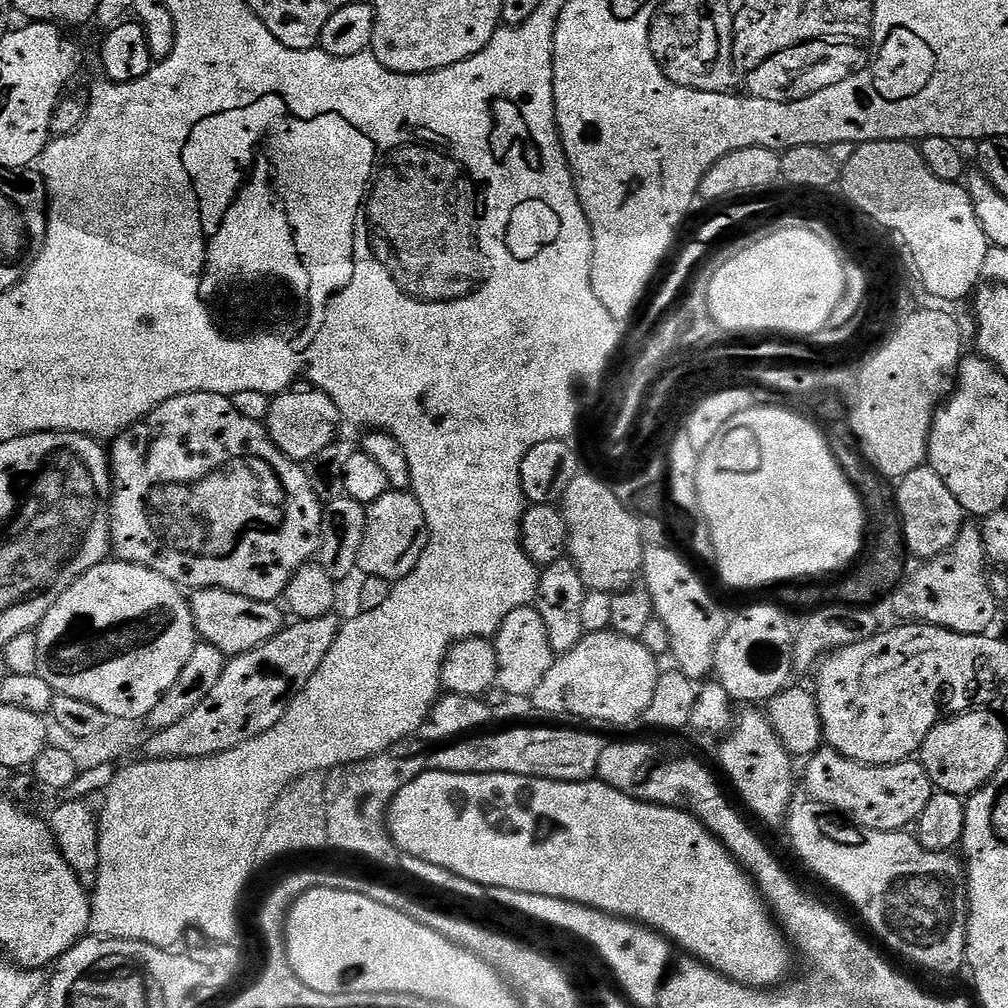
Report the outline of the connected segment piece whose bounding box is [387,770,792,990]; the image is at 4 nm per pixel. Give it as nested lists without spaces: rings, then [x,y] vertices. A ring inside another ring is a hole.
[[[424,772],[414,782],[402,786],[398,794],[392,799],[388,807],[388,832],[392,842],[405,856],[413,856],[440,866],[466,878],[472,883],[481,884],[485,889],[505,888],[522,894],[545,896],[551,900],[558,900],[567,904],[580,904],[596,911],[606,912],[622,920],[635,921],[637,924],[651,928],[663,934],[678,949],[685,948],[689,957],[699,963],[707,964],[723,976],[729,976],[740,984],[747,984],[750,988],[772,990],[783,985],[788,976],[788,967],[792,964],[792,952],[789,941],[778,927],[771,911],[766,907],[760,889],[756,887],[751,876],[744,871],[744,867],[728,853],[724,845],[697,816],[683,812],[681,808],[667,808],[661,804],[647,804],[645,800],[635,800],[618,790],[614,786],[603,784],[599,778],[583,780],[582,782],[558,782],[537,776],[523,776],[522,774],[502,774],[501,772],[475,772],[474,774],[454,774],[453,772]]]

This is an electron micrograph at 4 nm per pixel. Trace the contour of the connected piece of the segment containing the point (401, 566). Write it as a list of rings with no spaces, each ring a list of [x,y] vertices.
[[[390,490],[374,503],[367,505],[366,534],[362,538],[362,550],[358,554],[357,569],[364,576],[395,582],[406,578],[418,566],[418,558],[428,545],[426,514],[411,491]]]

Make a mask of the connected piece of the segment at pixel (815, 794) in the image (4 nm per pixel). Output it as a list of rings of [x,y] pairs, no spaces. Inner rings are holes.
[[[824,746],[807,757],[805,764],[808,765],[804,772],[802,768],[802,784],[808,787],[805,788],[807,795],[823,804],[825,809],[837,808],[845,812],[853,825],[873,828],[875,832],[898,832],[915,825],[934,791],[932,780],[916,758],[900,764],[859,764]]]

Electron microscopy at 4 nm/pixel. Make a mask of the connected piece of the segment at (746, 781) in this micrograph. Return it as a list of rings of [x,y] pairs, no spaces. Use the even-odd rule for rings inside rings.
[[[748,706],[744,713],[735,717],[730,731],[720,741],[720,764],[732,779],[744,804],[764,824],[785,823],[788,807],[792,805],[798,789],[798,772],[792,769],[794,758],[782,746],[774,726],[770,726],[767,715],[759,707]]]

